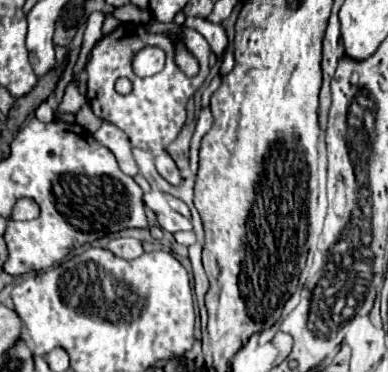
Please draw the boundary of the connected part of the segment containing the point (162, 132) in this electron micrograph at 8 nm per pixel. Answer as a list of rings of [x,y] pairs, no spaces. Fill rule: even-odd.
[[[121,24],[115,32],[111,32],[109,36],[101,38],[95,48],[91,50],[91,62],[87,64],[87,74],[89,74],[89,88],[87,88],[87,100],[93,108],[93,112],[101,118],[107,120],[111,124],[115,124],[119,130],[123,130],[129,140],[131,146],[141,148],[141,150],[151,150],[153,154],[165,150],[181,132],[185,120],[187,120],[187,100],[195,94],[195,90],[205,82],[207,74],[209,74],[209,64],[207,58],[211,54],[211,48],[207,44],[207,40],[199,34],[193,32],[191,28],[185,30],[185,44],[187,48],[195,54],[195,58],[201,64],[201,70],[197,76],[187,78],[173,62],[173,46],[171,40],[165,34],[147,34],[143,24]],[[145,46],[157,46],[165,52],[167,60],[165,60],[165,68],[149,78],[139,78],[133,74],[131,68],[131,60],[133,56],[145,48]],[[117,78],[129,78],[133,82],[133,90],[127,96],[121,96],[115,92],[115,82]]]

